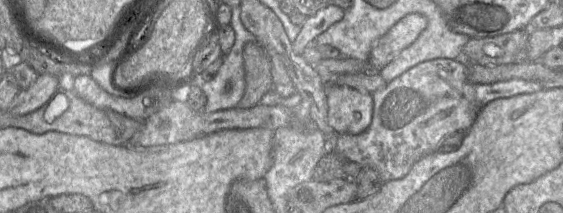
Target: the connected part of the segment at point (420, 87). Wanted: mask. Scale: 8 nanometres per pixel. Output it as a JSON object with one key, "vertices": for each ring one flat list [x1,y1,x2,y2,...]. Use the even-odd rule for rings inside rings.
{"vertices":[[455,59,421,63,374,93,370,126,360,134,330,137,330,150,345,160,378,171,383,182,405,177,423,156,439,150,441,143,457,131,467,131,488,103,544,89,537,81,510,79,492,84,473,84,467,78,468,64]]}

